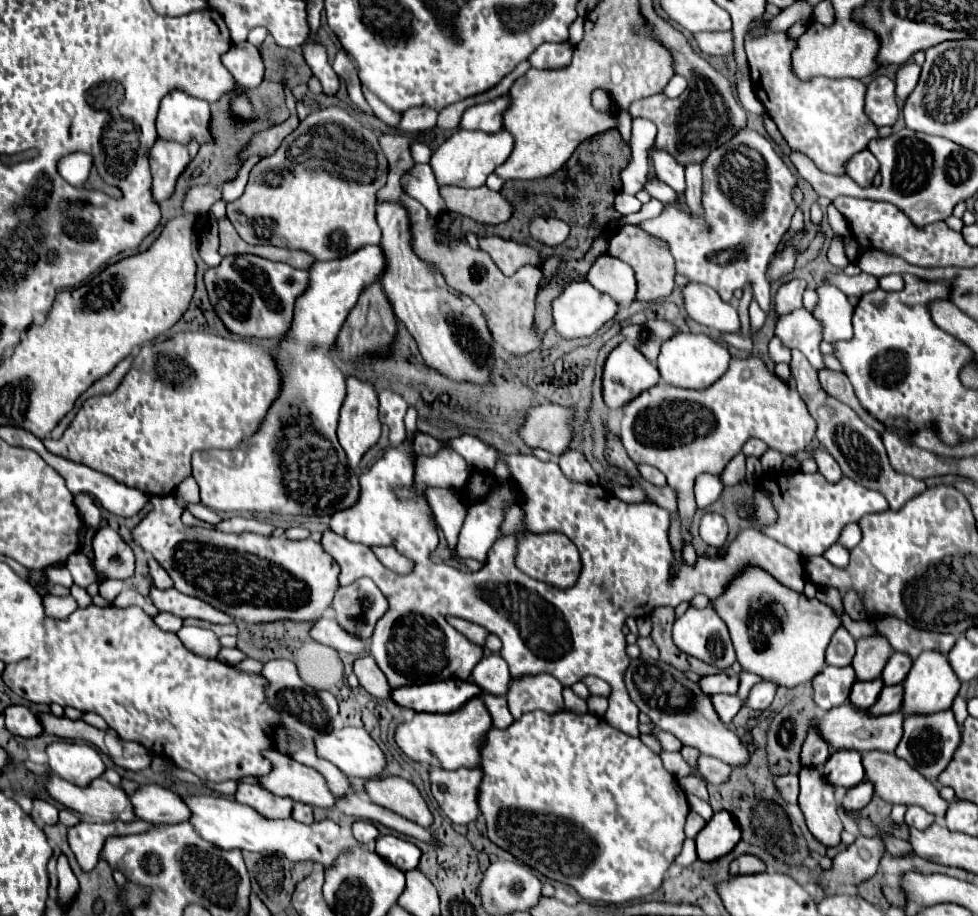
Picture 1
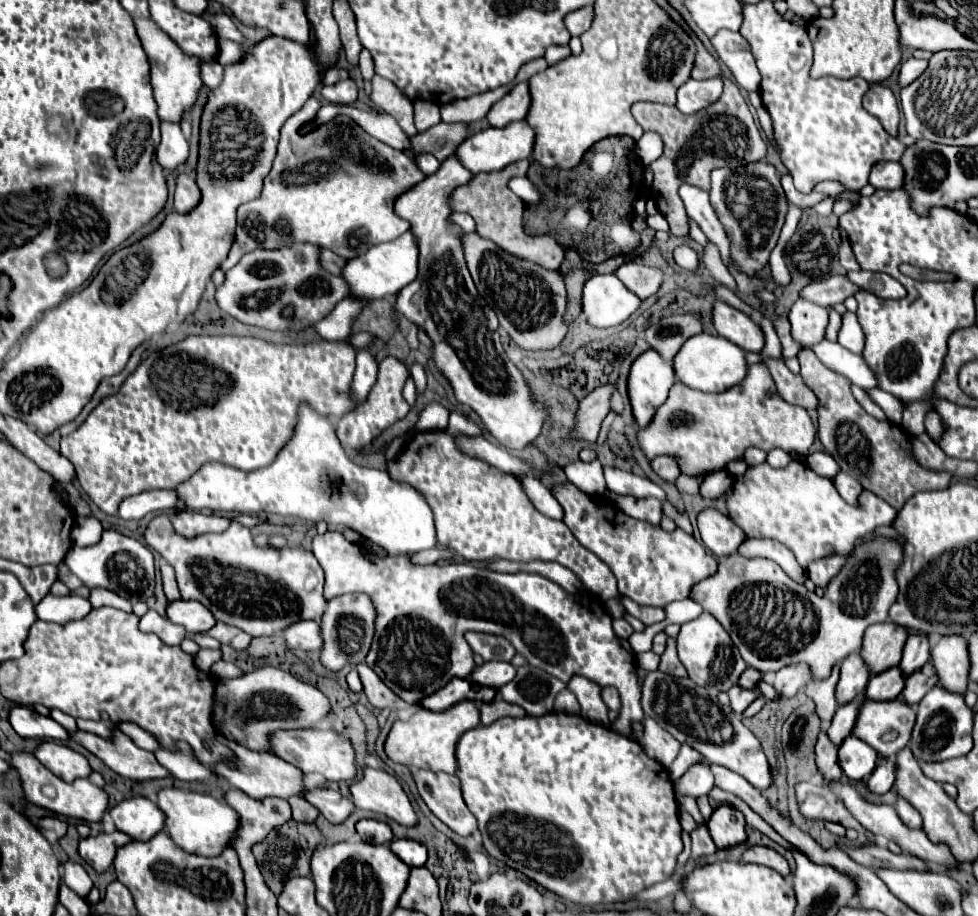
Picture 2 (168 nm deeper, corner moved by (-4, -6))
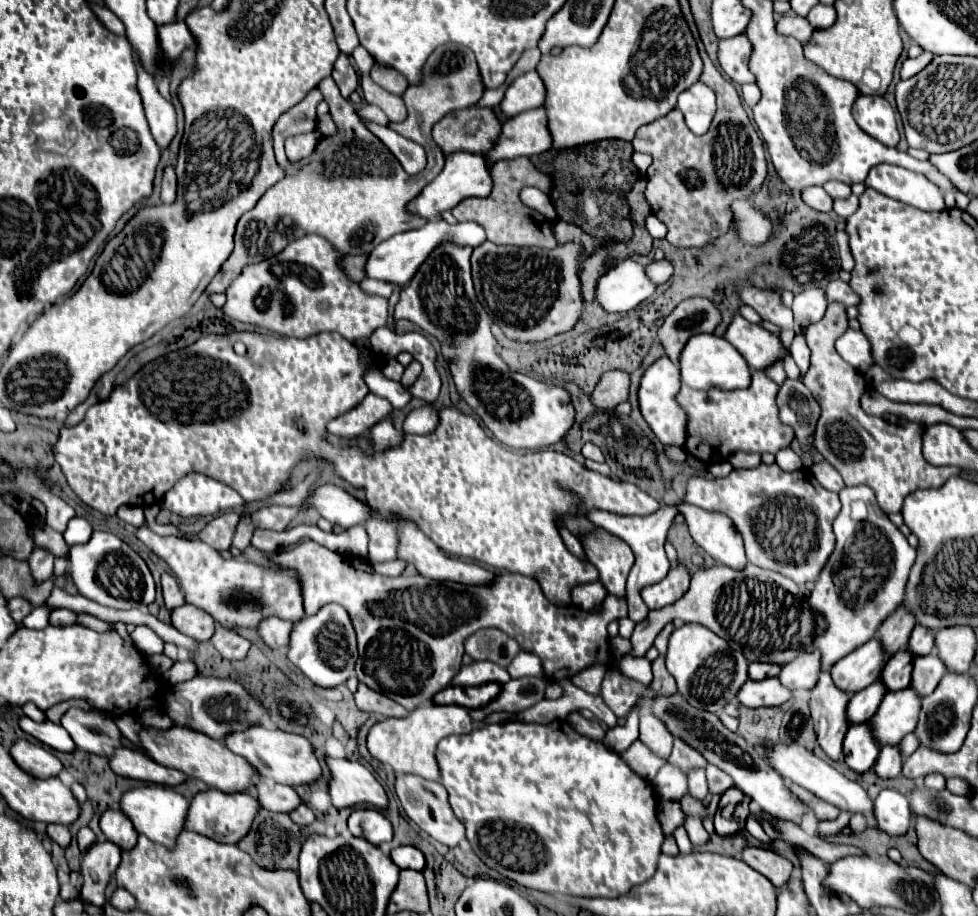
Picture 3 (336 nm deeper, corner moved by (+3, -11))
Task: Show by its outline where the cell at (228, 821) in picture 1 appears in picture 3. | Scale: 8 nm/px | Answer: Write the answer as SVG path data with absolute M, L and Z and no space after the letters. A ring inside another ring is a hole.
M142 786L142 788L130 790L122 796L120 808L132 820L134 828L140 834L148 836L156 844L174 848L180 832L184 830L184 820L188 816L188 798L184 798L182 794L174 792L168 786Z

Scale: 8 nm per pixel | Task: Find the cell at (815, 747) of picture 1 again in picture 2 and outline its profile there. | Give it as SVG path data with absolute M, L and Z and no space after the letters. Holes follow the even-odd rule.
M855 699L855 701L839 707L839 711L835 713L835 717L831 721L831 727L827 729L827 735L829 735L829 739L833 739L833 743L841 745L843 739L847 735L851 735L855 719L857 719L857 713L859 713L861 701L865 701L865 699Z

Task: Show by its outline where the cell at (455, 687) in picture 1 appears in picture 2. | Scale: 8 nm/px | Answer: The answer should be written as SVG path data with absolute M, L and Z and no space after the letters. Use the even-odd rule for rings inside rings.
M451 679L443 689L435 691L435 695L429 695L421 701L425 709L431 711L445 711L447 707L469 699L469 701L491 701L495 697L495 689L491 687L479 687L477 683L471 683L469 679Z

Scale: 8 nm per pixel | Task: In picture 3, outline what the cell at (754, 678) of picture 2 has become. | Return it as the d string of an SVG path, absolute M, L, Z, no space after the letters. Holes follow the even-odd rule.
M752 662L748 668L748 676L752 680L764 680L764 678L772 678L780 674L780 666L776 664L764 664L764 662Z

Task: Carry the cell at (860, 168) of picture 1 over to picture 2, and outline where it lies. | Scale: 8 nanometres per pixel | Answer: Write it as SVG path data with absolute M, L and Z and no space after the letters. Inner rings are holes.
M893 161L875 163L869 175L869 183L875 189L901 189L905 183L905 171L899 163Z

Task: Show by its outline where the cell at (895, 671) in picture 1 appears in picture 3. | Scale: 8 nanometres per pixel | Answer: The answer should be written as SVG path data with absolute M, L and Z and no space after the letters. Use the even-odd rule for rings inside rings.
M914 626L910 642L908 642L908 650L914 656L928 656L932 646L934 646L934 638L932 638L930 630L924 626Z

